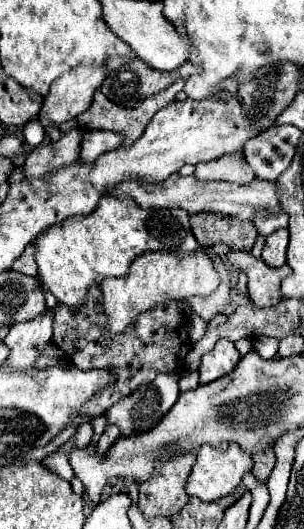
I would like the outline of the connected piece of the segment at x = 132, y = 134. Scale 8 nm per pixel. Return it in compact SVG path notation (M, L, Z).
M185 79L177 80L159 94L145 98L135 110L121 110L119 106L109 102L101 94L101 90L97 90L93 104L89 106L89 110L77 116L77 122L87 130L111 130L111 132L125 134L123 146L131 146L143 134L151 116L160 108L167 106L169 102L175 101L176 95L183 91L185 83Z

